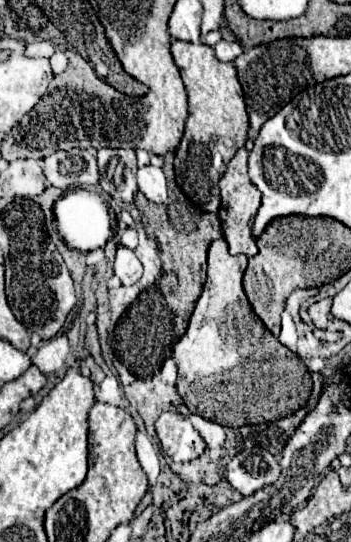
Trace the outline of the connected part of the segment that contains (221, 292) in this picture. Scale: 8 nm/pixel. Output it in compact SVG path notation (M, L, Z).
M217 239L211 243L207 281L203 285L203 293L195 305L185 335L173 347L173 361L179 369L177 391L183 397L183 403L191 413L197 413L225 427L257 425L263 421L275 421L287 417L307 403L313 387L311 375L303 365L303 361L295 353L291 353L285 345L281 345L279 339L253 313L241 283L245 267L247 257L231 255L225 239Z

